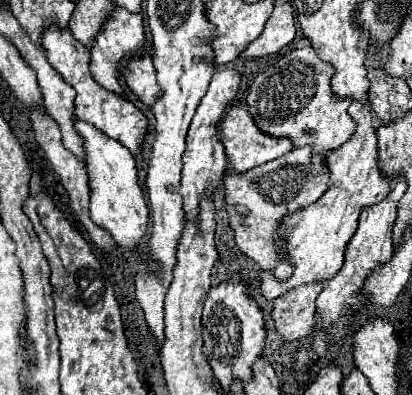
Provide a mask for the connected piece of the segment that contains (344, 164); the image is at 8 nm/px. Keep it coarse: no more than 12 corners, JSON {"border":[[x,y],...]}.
{"border":[[373,113],[331,151],[327,193],[285,217],[287,283],[261,271],[267,299],[331,279],[363,207],[383,201]]}

